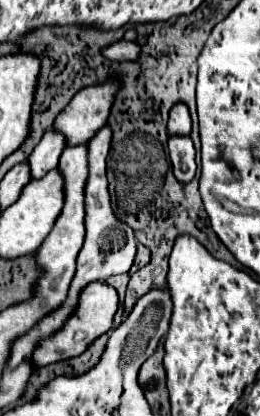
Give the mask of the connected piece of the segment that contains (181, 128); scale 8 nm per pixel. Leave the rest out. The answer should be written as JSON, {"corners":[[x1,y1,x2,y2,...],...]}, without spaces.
{"corners":[[183,103,171,109,167,127,169,127,169,135,191,135,191,117,189,117,189,109]]}

